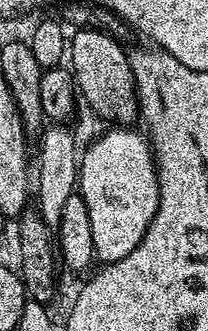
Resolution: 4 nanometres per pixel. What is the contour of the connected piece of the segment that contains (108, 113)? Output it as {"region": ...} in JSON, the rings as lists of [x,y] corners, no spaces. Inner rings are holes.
{"region":[[[77,29],[72,32],[71,42],[67,47],[67,59],[71,64],[73,81],[82,100],[89,102],[89,107],[101,119],[106,119],[109,125],[133,125],[138,122],[139,108],[137,106],[137,86],[131,73],[131,65],[126,48],[113,39],[108,32],[100,29]]]}

